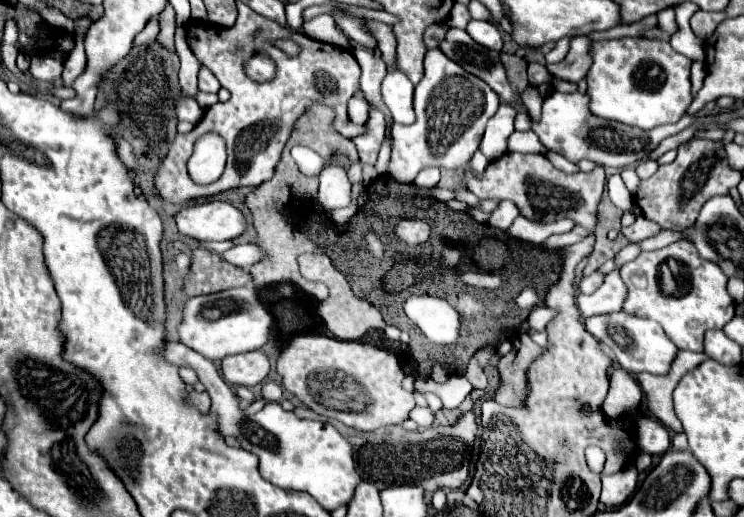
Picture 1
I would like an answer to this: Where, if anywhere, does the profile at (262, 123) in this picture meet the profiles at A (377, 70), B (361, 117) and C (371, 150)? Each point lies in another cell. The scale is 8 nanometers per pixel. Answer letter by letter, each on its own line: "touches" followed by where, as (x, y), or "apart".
A: touches (359, 66)
B: touches (348, 114)
C: touches (361, 133)

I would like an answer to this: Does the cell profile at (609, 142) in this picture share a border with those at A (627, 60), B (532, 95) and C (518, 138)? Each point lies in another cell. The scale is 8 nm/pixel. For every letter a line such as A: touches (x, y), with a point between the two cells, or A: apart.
A: touches (624, 122)
B: touches (541, 112)
C: touches (539, 139)

